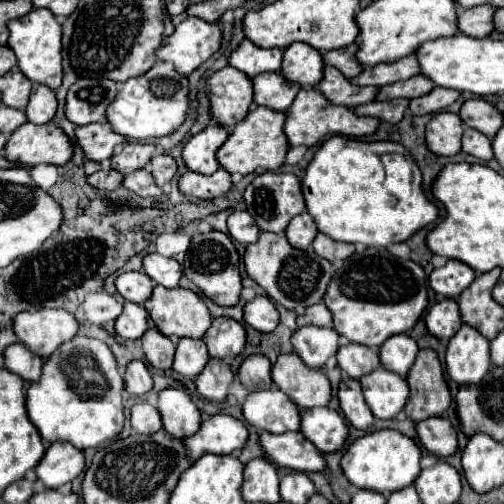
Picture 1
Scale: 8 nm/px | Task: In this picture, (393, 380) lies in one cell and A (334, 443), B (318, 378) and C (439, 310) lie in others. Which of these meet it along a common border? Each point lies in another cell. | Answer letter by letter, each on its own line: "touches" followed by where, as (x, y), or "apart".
A: apart
B: apart
C: apart

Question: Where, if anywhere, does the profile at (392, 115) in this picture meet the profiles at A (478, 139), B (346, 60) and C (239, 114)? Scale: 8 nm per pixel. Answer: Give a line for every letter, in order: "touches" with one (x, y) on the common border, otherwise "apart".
A: apart
B: apart
C: apart

